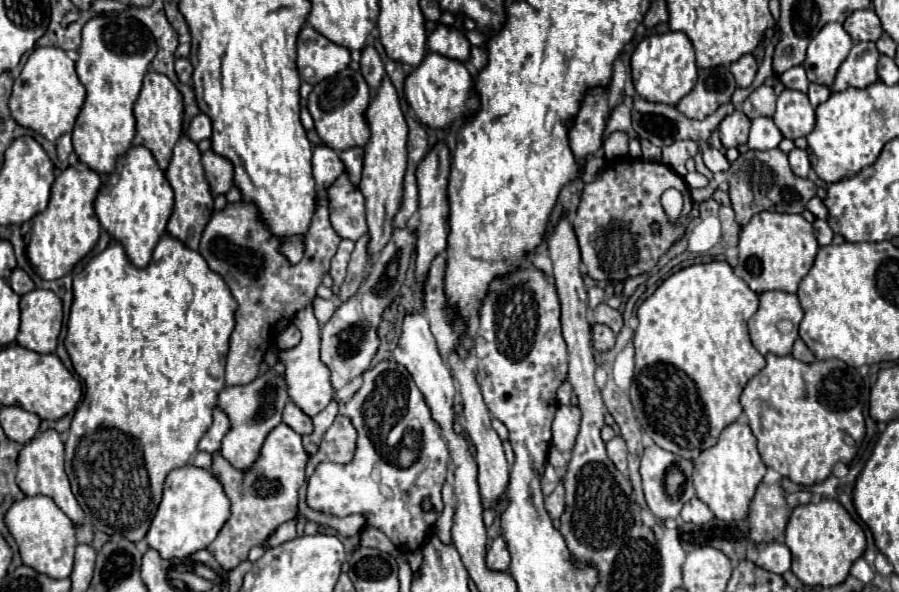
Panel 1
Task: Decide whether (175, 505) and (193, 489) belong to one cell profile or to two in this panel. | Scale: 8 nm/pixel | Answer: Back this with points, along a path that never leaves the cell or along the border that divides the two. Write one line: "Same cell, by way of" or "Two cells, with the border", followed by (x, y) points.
Same cell, by way of (182, 494)

